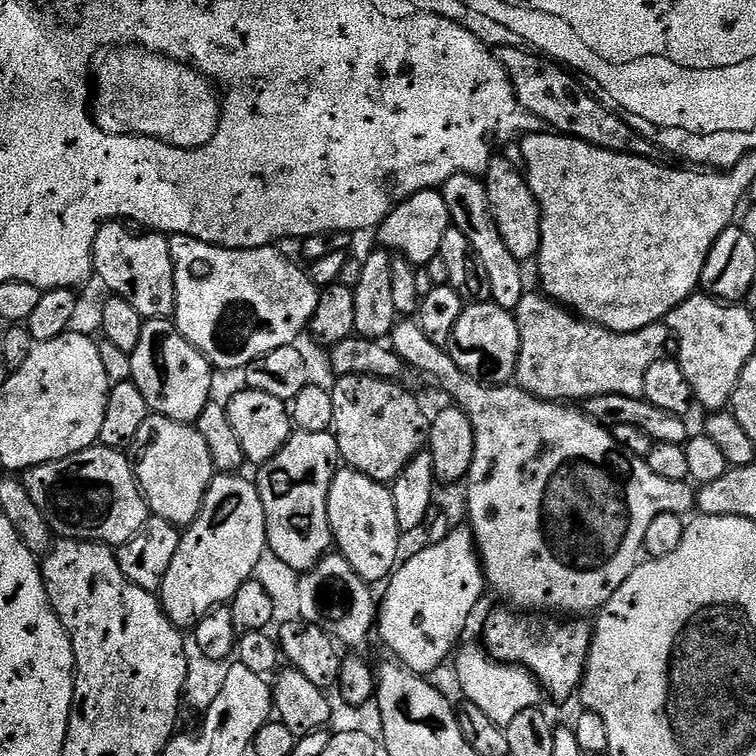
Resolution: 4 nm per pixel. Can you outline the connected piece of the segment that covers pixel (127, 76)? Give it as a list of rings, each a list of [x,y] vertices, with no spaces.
[[[159,51],[112,57],[108,68],[102,71],[98,101],[101,113],[96,124],[110,134],[145,135],[173,140],[178,146],[196,146],[202,140],[200,128],[210,128],[212,122],[220,119],[220,100],[213,81],[191,65],[172,60]]]

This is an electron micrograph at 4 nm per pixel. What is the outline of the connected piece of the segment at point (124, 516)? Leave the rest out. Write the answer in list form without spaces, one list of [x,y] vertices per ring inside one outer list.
[[[93,446],[23,473],[34,506],[42,510],[57,537],[119,546],[142,530],[150,515],[148,504],[136,483],[133,461],[124,456],[119,448]]]

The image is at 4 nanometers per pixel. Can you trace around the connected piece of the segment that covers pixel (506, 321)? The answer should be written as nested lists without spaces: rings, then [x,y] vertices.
[[[491,302],[467,305],[458,322],[454,322],[446,351],[462,371],[470,374],[472,380],[478,380],[481,384],[509,383],[516,375],[516,363],[520,353],[515,315]]]

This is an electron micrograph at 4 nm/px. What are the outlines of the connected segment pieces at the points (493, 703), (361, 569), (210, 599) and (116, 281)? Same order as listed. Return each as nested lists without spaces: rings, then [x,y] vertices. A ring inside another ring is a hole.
[[[479,643],[466,644],[457,647],[454,661],[456,660],[456,680],[460,683],[460,692],[467,703],[480,707],[503,729],[514,722],[514,714],[522,714],[522,710],[530,710],[541,703],[542,689],[532,673],[518,664],[501,664],[500,661],[493,660]]]
[[[347,466],[341,467],[334,482],[330,482],[328,517],[335,547],[339,555],[346,558],[349,566],[369,586],[376,586],[379,580],[387,581],[396,571],[398,561],[401,559],[400,539],[402,539],[398,526],[398,513],[394,511],[391,487],[378,483],[374,478],[358,470]]]
[[[244,474],[213,475],[210,486],[206,490],[206,498],[202,502],[202,510],[194,523],[187,525],[181,535],[178,554],[170,562],[170,570],[166,570],[166,578],[158,593],[160,605],[170,622],[181,630],[195,629],[196,623],[215,608],[227,605],[228,600],[240,596],[240,587],[256,575],[258,558],[268,547],[266,534],[266,510],[262,506],[260,491],[251,479],[240,476]]]
[[[124,222],[100,224],[99,227],[98,238],[94,238],[92,267],[95,275],[106,282],[111,295],[130,302],[130,306],[134,306],[134,310],[138,310],[145,320],[167,320],[173,317],[176,313],[176,291],[169,237],[151,230],[141,234]]]

